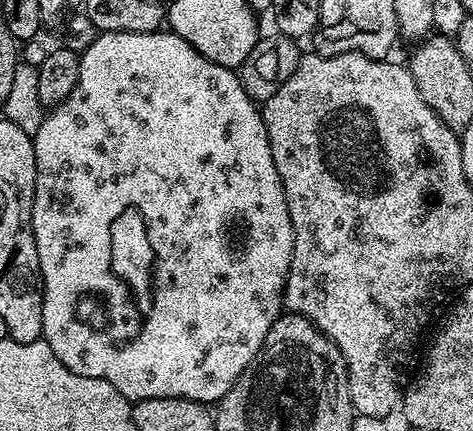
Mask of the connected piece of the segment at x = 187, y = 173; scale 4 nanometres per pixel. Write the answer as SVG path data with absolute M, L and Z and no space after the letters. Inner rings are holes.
M170 30L146 32L145 34L133 34L132 32L99 32L95 37L93 46L89 46L80 55L79 73L77 74L77 86L73 86L73 94L65 98L56 108L50 109L44 115L35 141L35 157L37 158L37 182L35 183L35 197L33 198L33 238L37 242L37 258L41 262L41 274L43 275L43 309L41 310L41 322L43 334L41 339L47 343L49 350L57 354L57 358L66 365L73 374L81 374L85 378L101 378L108 380L126 400L138 402L149 398L181 398L182 400L196 400L198 404L214 405L223 399L223 396L237 382L237 378L255 360L255 355L261 350L265 342L265 334L273 326L273 322L279 319L284 311L283 288L287 284L287 275L291 265L293 254L293 226L289 218L289 206L285 202L285 190L281 178L277 174L277 166L273 162L273 150L265 130L265 122L260 105L252 100L251 95L245 90L245 86L239 81L238 71L234 68L226 68L220 64L214 64L209 58L199 53L198 48L189 46L180 36L176 36ZM82 296L104 296L107 299L107 316L111 319L111 336L90 328L83 320L75 317L75 307Z

